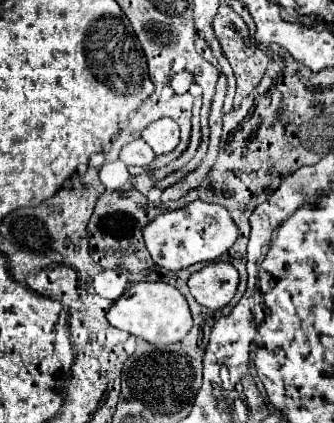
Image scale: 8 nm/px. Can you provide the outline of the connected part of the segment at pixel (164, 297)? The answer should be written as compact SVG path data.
M136 283L130 285L122 297L106 313L112 327L140 337L152 345L170 345L186 337L192 329L192 315L184 295L168 283Z

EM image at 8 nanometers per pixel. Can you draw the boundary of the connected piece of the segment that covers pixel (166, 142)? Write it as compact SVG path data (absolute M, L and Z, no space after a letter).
M162 117L154 123L150 123L144 131L142 131L142 139L152 147L152 151L156 155L164 155L170 153L178 141L180 141L180 129L176 125L176 121Z

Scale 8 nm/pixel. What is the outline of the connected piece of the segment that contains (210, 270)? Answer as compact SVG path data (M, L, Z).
M216 261L188 279L192 297L210 311L218 311L230 303L238 287L238 271L228 261Z

